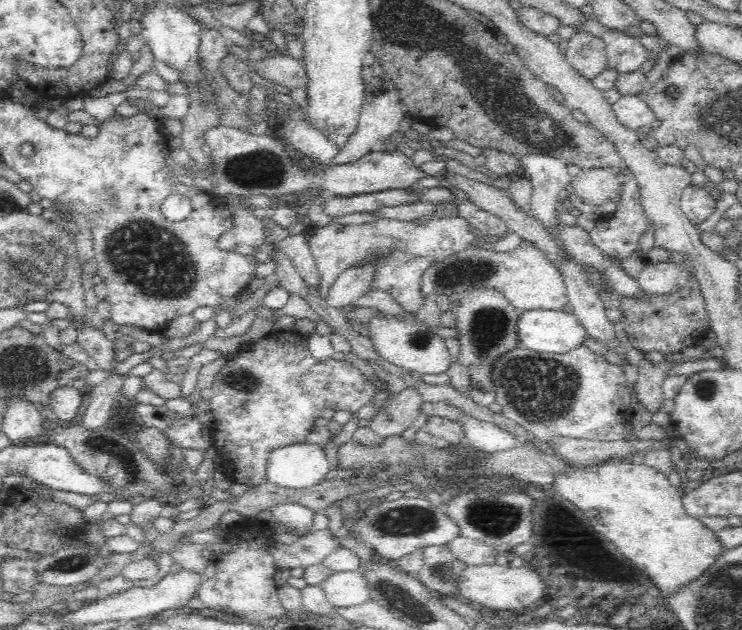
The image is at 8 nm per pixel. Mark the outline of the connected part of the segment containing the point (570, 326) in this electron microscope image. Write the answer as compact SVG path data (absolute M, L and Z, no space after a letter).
M529 308L516 310L514 330L518 345L536 353L570 351L583 344L586 338L585 330L580 326L574 313L565 312L562 309Z

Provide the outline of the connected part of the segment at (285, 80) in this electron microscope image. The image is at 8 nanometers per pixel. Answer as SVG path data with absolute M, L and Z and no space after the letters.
M275 55L257 62L254 69L262 78L294 90L301 88L308 93L308 74L303 60L298 60L290 55Z

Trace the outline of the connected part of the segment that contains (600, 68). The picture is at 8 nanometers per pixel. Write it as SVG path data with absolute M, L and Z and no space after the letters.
M585 31L574 33L564 50L566 63L578 74L592 80L606 71L605 42Z

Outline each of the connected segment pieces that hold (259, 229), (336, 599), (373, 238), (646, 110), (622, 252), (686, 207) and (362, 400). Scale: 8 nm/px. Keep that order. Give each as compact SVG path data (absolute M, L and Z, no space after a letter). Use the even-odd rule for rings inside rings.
M224 198L228 206L231 206L233 214L233 228L221 236L221 246L230 252L238 244L252 246L257 249L264 242L268 242L268 229L262 220L258 220L251 210L242 210L239 206L239 198Z
M358 571L333 572L320 586L328 602L338 610L358 606L370 598L368 587Z
M459 215L432 220L418 226L392 219L379 219L368 224L352 226L330 222L318 228L308 239L321 274L320 284L316 288L317 295L322 301L326 301L330 288L343 268L364 257L376 257L378 270L373 280L374 290L380 289L390 293L402 309L418 311L425 299L419 283L422 271L432 261L472 246L475 235L471 224Z
M641 93L621 96L612 106L616 117L635 130L648 132L650 124L656 118L653 109L645 102Z
M629 171L626 172L622 203L616 209L613 215L600 219L589 231L589 237L606 256L622 262L638 250L639 236L648 222L637 182Z
M692 184L682 189L680 209L692 225L709 218L716 206L717 202L704 189Z
M292 329L273 331L259 340L244 343L236 356L226 357L222 369L216 372L212 380L213 397L209 400L210 418L209 437L212 448L225 464L227 474L233 482L260 484L266 481L266 463L270 452L305 442L316 420L326 408L346 410L354 414L366 404L376 404L379 389L372 378L362 374L362 370L351 363L335 357L317 359L309 352L308 337Z

